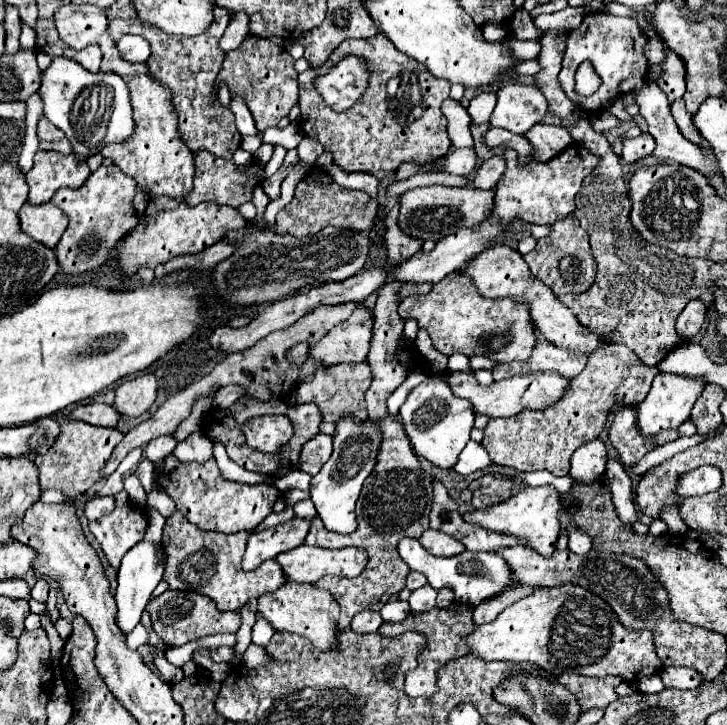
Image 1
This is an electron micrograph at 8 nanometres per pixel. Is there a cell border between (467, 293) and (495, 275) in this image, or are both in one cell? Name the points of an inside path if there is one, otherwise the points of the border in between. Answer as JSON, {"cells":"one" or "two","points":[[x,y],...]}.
{"cells":"two","points":[[459,272],[467,275],[483,296],[492,299],[506,298],[516,301],[517,304],[526,304],[538,334]]}

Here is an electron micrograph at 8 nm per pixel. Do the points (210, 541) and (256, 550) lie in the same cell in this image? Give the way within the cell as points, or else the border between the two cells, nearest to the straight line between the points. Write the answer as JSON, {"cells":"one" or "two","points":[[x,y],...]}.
{"cells":"two","points":[[250,533],[246,547],[243,548],[242,569],[245,572],[250,572],[258,568],[263,562],[275,559]]}

